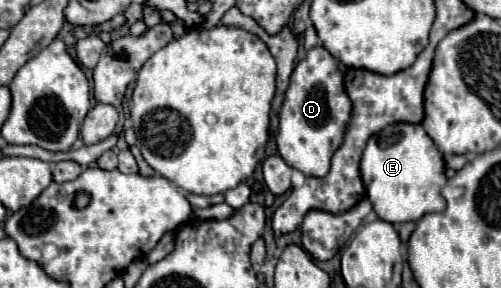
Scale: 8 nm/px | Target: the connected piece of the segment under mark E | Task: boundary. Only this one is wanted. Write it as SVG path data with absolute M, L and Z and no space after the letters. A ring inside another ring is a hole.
M394 123L372 135L361 156L360 174L376 215L388 223L418 221L422 215L438 213L446 207L440 195L446 183L444 157L422 125Z

